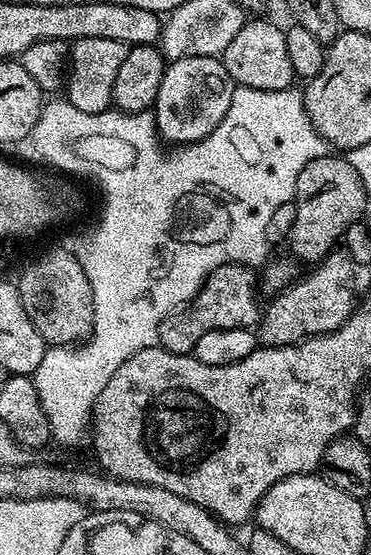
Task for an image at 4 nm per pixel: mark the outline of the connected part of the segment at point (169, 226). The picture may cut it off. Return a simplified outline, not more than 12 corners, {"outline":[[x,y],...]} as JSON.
{"outline":[[234,86],[198,143],[48,100],[31,136],[101,183],[71,243],[93,331],[31,376],[73,447],[115,369],[327,154],[293,89]]}

